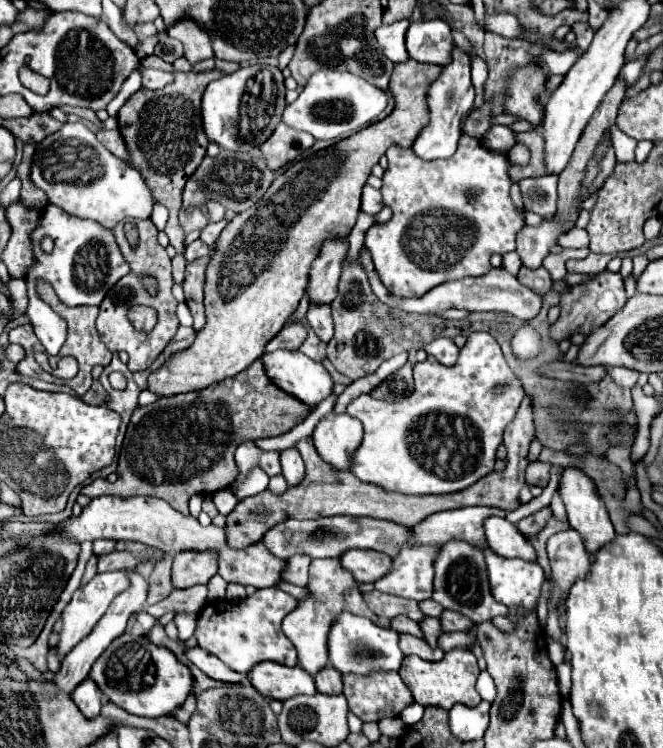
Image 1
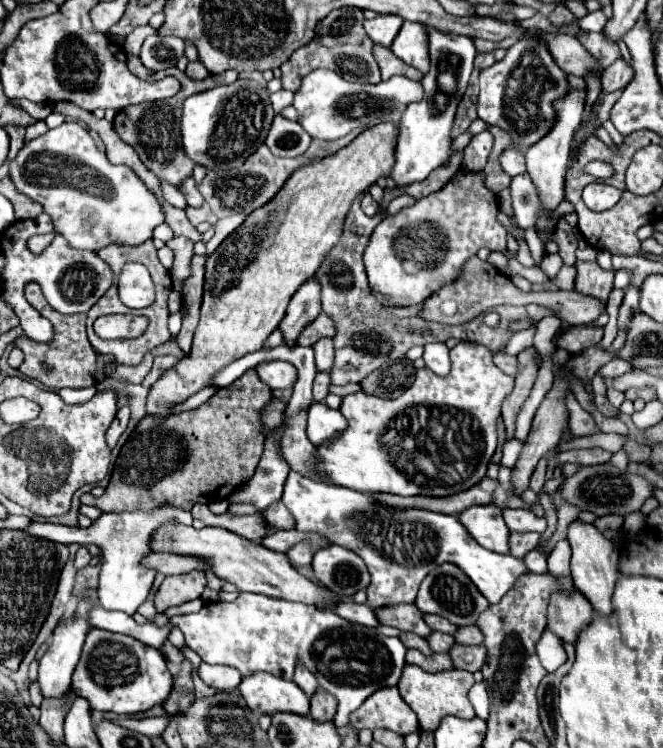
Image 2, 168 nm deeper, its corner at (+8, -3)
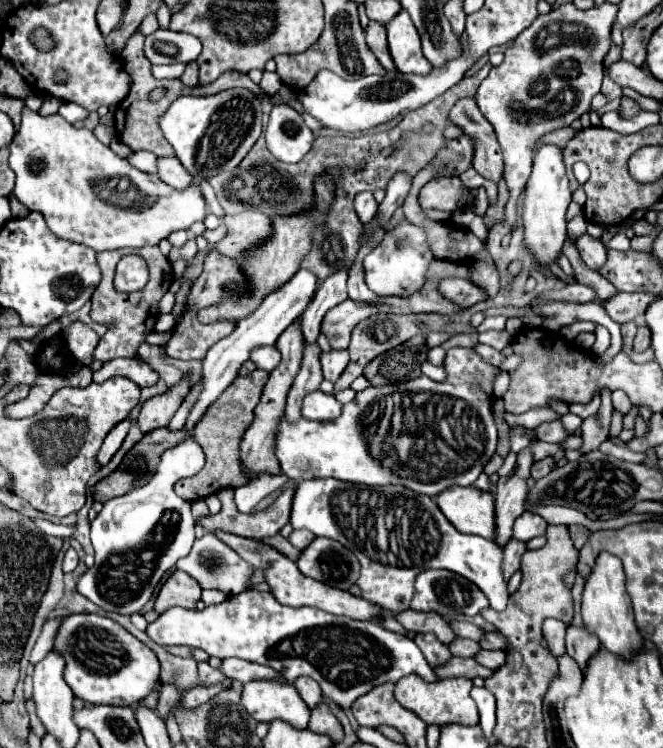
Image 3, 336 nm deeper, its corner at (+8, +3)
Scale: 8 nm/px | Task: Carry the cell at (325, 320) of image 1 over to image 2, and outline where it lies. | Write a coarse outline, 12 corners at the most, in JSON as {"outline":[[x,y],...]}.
{"outline":[[321,337],[313,345],[317,371],[331,371],[333,341]]}

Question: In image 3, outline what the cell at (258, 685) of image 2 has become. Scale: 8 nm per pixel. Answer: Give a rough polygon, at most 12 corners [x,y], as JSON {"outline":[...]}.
{"outline":[[245,683],[255,721],[305,729],[309,707],[291,683]]}

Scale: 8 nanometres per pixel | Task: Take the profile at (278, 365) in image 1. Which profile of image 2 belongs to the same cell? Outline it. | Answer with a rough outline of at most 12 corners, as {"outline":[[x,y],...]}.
{"outline":[[265,361],[255,369],[271,389],[293,389],[297,369],[287,361]]}

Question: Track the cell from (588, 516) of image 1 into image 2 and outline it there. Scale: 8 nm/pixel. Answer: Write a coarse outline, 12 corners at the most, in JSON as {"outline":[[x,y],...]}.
{"outline":[[569,523],[573,583],[611,613],[619,549],[593,525]]}

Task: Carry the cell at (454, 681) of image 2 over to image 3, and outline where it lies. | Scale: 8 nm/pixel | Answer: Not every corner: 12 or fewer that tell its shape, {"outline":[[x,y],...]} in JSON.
{"outline":[[469,679],[395,683],[395,701],[427,725],[477,725]]}

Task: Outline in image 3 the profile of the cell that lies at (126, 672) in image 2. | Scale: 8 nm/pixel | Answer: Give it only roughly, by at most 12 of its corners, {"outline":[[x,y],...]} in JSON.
{"outline":[[67,615],[53,651],[85,703],[133,707],[155,653],[109,617]]}

